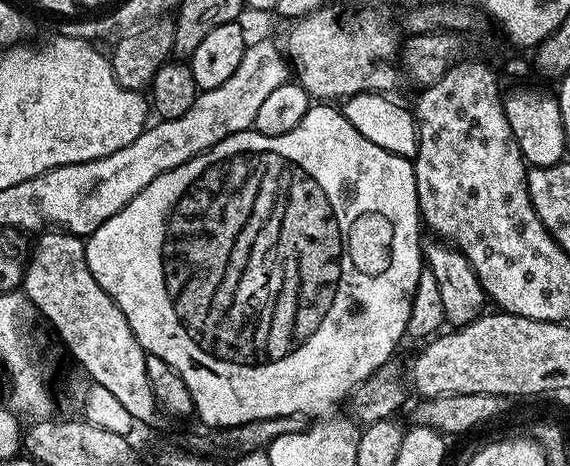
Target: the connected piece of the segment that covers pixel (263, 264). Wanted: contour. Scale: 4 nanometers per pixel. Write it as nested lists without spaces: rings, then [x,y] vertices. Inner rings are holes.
[[[316,103],[308,108],[306,115],[302,115],[302,123],[298,123],[298,127],[286,131],[286,135],[271,137],[256,132],[255,128],[244,129],[240,133],[222,139],[213,149],[207,149],[205,153],[191,157],[186,163],[158,175],[154,179],[154,183],[150,183],[150,187],[146,187],[138,195],[134,195],[134,199],[130,199],[130,203],[126,203],[126,207],[122,207],[122,211],[118,211],[118,215],[110,215],[110,219],[106,219],[106,223],[99,225],[89,235],[85,240],[84,250],[86,251],[86,263],[90,275],[94,275],[94,279],[98,279],[98,287],[102,287],[102,291],[106,291],[110,295],[110,299],[114,299],[118,303],[122,315],[126,315],[126,323],[130,323],[130,331],[134,331],[134,339],[138,339],[145,354],[162,359],[171,369],[178,371],[182,383],[186,383],[192,396],[195,416],[197,418],[200,416],[205,421],[205,426],[229,429],[231,425],[241,425],[271,417],[295,417],[297,415],[305,419],[324,417],[340,400],[341,404],[345,398],[352,394],[365,379],[374,375],[387,361],[393,360],[395,353],[392,352],[395,351],[396,344],[403,338],[405,339],[408,332],[412,300],[415,297],[415,289],[418,287],[419,275],[426,265],[422,252],[422,240],[420,241],[420,229],[422,230],[422,218],[416,194],[416,171],[413,162],[407,157],[399,157],[390,151],[382,151],[382,147],[370,143],[370,139],[366,139],[366,135],[362,135],[362,131],[358,131],[358,127],[354,127],[354,123],[350,123],[350,119],[346,119],[343,112],[335,104]]]

